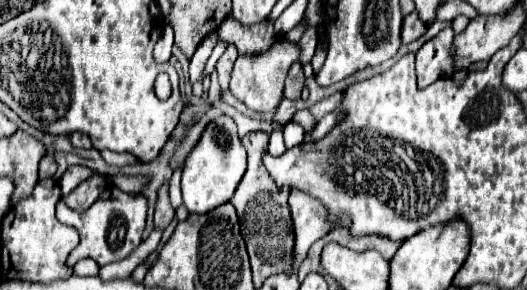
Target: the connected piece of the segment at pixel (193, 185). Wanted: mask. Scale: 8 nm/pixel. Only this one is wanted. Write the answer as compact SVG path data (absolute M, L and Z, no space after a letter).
M226 114L208 122L198 144L188 154L182 170L182 200L188 212L204 214L216 208L216 204L224 204L224 200L230 200L236 190L236 184L244 176L244 168L246 150L238 138L236 122Z

